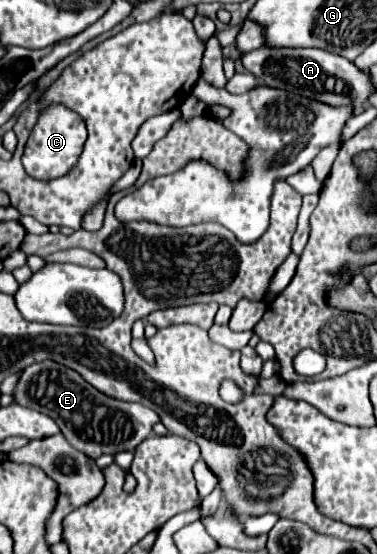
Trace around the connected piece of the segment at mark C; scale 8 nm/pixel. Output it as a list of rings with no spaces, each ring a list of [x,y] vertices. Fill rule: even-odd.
[[[52,104],[38,118],[38,124],[34,126],[30,140],[24,148],[22,166],[24,166],[26,174],[36,180],[52,180],[52,178],[60,178],[60,176],[68,174],[74,168],[74,164],[78,162],[86,138],[88,138],[88,134],[86,134],[84,120],[78,114],[70,112],[68,108],[62,108],[62,104]]]

